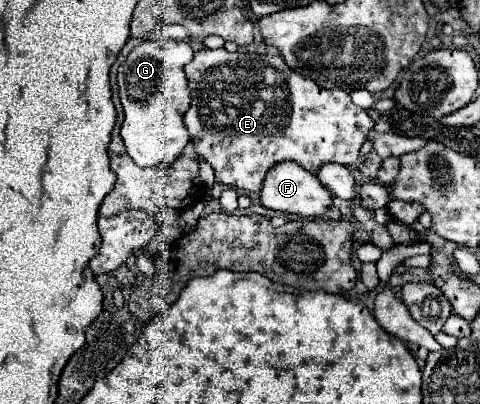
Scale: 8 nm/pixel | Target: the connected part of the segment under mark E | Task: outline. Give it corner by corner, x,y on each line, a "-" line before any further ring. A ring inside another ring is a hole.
199,49
193,57
191,63
185,65
185,75
188,79
189,89
191,89
191,143
195,145
195,153
197,159
205,159
213,171
215,171
215,179
227,187
233,187
239,193
259,193
263,179
267,175
267,171
281,161
295,161
299,165
303,165
307,171
311,173
319,173
319,167
323,163
341,163
341,165
353,165
359,161
359,149
365,143
367,133
371,131
371,127
375,125
375,121
369,117
369,113
365,109
361,109
359,105
355,105
351,101
351,95
343,89
323,89
319,87
313,79
307,79
303,75
299,75
297,71
291,71
291,67
287,67
287,63
283,63
281,57
269,57
269,55
259,55
259,53
229,53
225,49

